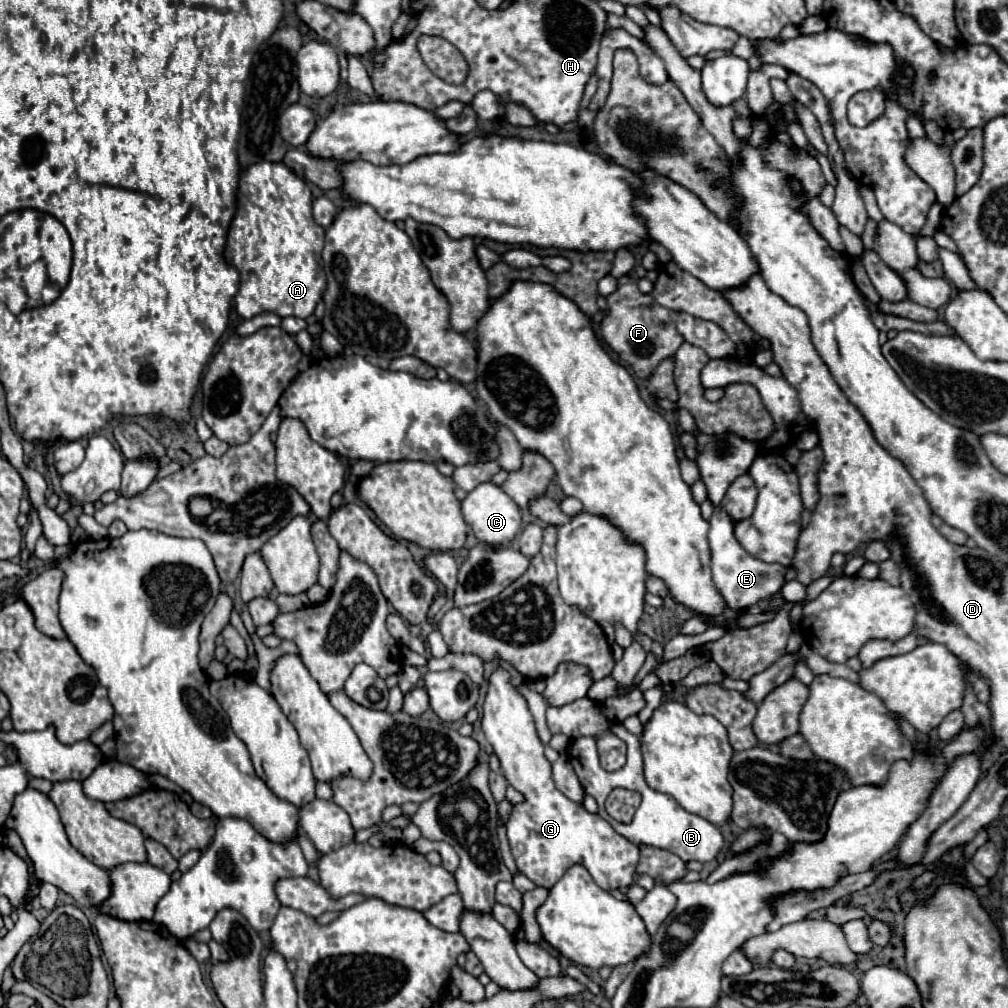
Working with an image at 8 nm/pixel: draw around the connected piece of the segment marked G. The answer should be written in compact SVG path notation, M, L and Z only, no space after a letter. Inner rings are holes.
M498 669L490 677L482 711L482 729L500 759L502 775L524 795L524 801L514 805L506 825L518 871L538 887L550 889L570 865L580 863L590 871L596 885L606 891L630 887L640 861L640 849L618 835L600 815L588 813L582 805L572 803L556 789L552 765L544 755L544 745L538 739L528 705L516 687L510 685L510 675L504 669Z

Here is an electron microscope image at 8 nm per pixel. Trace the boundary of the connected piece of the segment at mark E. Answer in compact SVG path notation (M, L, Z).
M746 473L746 475L740 475L728 487L722 503L714 509L714 515L710 519L708 543L710 543L710 553L712 553L712 579L714 579L716 589L724 597L726 605L736 613L742 613L750 605L758 603L760 599L770 597L776 591L780 591L784 585L784 575L786 575L786 567L782 567L778 563L764 563L764 561L758 561L752 555L748 555L740 547L740 543L734 535L734 523L750 517L754 511L754 505L756 505L756 485L754 485L752 477Z

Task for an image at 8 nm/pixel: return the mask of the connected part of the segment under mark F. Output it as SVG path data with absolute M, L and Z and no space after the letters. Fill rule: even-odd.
M624 275L618 279L618 289L606 297L608 313L600 323L602 339L608 347L618 355L618 359L632 369L632 373L640 379L652 375L658 363L666 357L672 357L676 349L684 343L684 337L678 333L674 323L674 311L660 307L652 295L644 295L638 291L636 279L632 275Z

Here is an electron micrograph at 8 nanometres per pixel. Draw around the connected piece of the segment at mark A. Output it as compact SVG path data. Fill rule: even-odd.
M256 163L252 167L248 167L242 175L240 175L240 187L238 187L238 209L236 209L236 215L232 219L232 225L230 225L230 231L228 231L228 241L226 241L226 251L224 251L224 257L230 265L234 265L240 273L240 289L234 297L236 301L236 311L240 317L244 319L252 319L260 313L266 313L266 311L272 311L280 317L300 317L300 319L306 319L314 313L318 301L322 299L324 291L326 291L326 275L324 275L324 267L322 267L322 245L324 245L324 229L312 219L312 193L308 189L308 185L292 171L288 171L288 167L284 167L284 163Z

